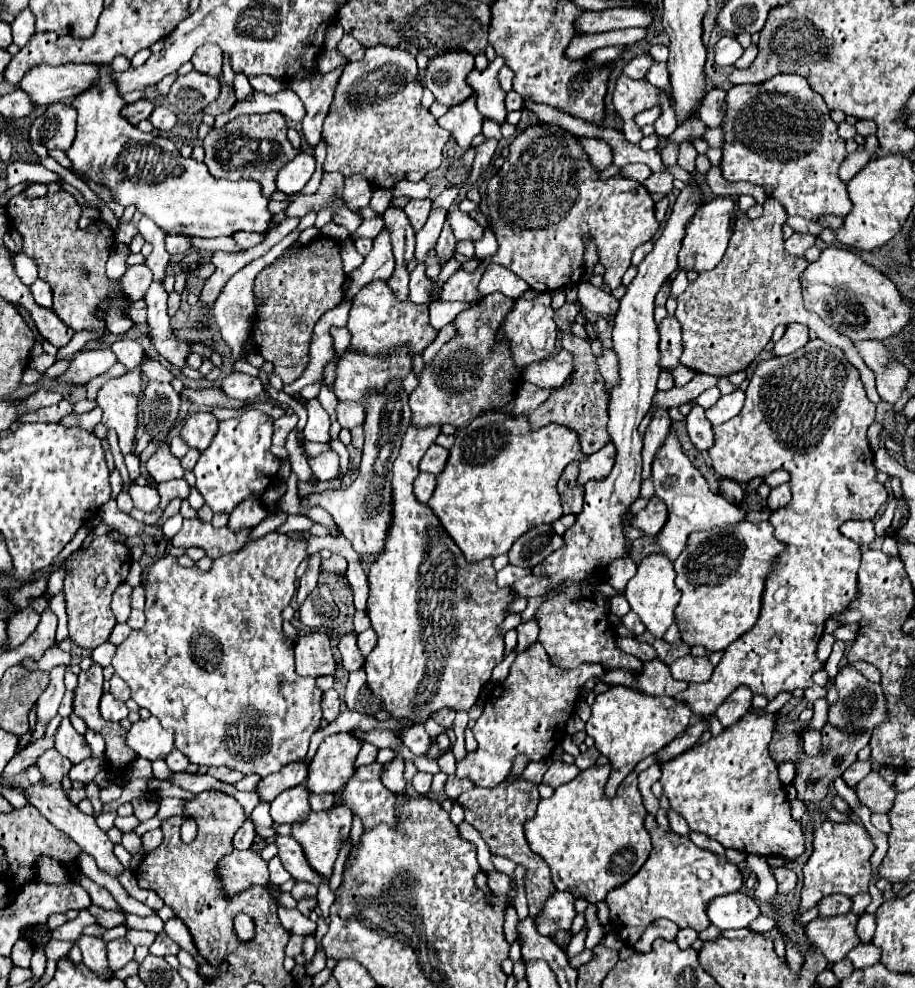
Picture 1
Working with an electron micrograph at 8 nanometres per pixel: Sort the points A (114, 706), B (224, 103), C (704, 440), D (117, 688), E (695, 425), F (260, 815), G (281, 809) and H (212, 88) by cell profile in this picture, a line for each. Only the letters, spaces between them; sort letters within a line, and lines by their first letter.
A
B
C E
D
F
G
H

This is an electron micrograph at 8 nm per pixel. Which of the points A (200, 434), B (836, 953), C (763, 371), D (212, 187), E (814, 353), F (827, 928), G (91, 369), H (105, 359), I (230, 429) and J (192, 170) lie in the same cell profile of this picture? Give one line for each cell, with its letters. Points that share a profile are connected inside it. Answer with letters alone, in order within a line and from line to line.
A
B F
C E
D J
G H
I

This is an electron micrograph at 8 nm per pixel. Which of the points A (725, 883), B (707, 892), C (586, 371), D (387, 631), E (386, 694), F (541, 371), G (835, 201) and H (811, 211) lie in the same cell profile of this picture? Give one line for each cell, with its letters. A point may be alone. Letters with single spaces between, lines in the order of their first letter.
A B
C
D E
F
G H

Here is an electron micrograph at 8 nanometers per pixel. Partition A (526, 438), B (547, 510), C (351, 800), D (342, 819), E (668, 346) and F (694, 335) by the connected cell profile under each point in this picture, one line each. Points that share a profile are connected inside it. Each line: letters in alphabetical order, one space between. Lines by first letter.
A B
C
D
E
F

